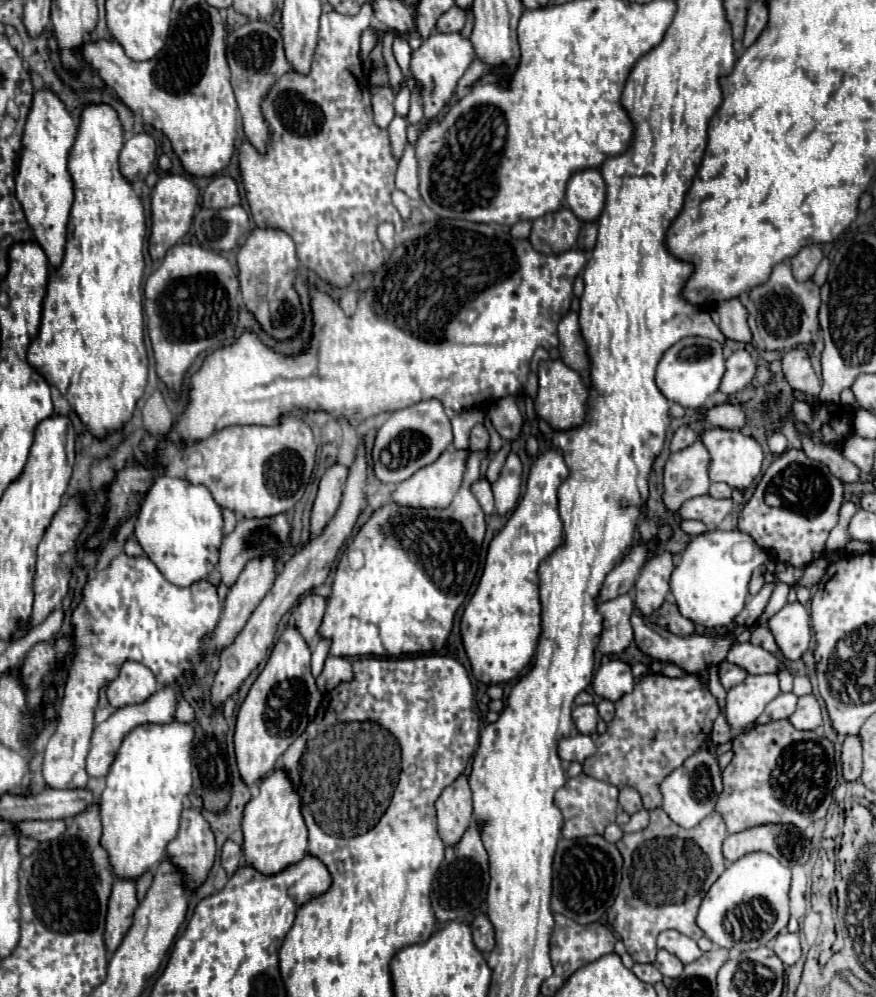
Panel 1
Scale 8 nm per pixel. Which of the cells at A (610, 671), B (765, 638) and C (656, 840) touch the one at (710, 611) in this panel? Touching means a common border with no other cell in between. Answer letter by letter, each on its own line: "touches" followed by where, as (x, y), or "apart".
A: apart
B: apart
C: apart

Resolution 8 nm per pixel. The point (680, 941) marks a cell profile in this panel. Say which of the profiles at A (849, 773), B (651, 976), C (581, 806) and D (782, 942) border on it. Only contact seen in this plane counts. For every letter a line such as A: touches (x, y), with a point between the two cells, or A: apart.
A: apart
B: apart
C: apart
D: apart

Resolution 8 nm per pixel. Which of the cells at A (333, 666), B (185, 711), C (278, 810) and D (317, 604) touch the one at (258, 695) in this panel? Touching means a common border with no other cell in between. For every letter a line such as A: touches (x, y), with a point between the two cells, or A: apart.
A: touches (317, 687)
B: apart
C: touches (270, 772)
D: touches (301, 633)

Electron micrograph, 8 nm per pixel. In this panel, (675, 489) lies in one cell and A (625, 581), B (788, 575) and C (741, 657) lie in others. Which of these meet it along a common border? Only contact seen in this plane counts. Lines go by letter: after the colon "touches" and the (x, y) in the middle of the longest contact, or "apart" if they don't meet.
A: apart
B: apart
C: apart

